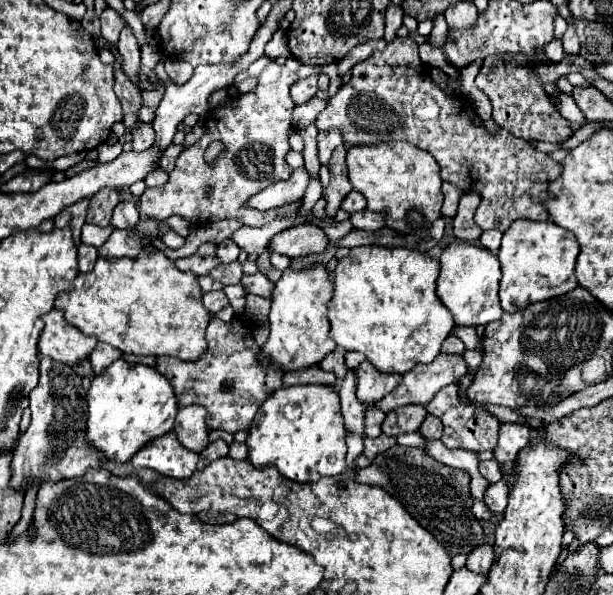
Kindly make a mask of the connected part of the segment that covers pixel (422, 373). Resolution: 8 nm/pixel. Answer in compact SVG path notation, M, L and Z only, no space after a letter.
M440 354L430 364L416 364L408 370L402 382L388 392L376 406L382 412L390 412L398 406L420 404L418 400L432 400L438 390L448 384L456 384L468 372L468 364L458 354Z

